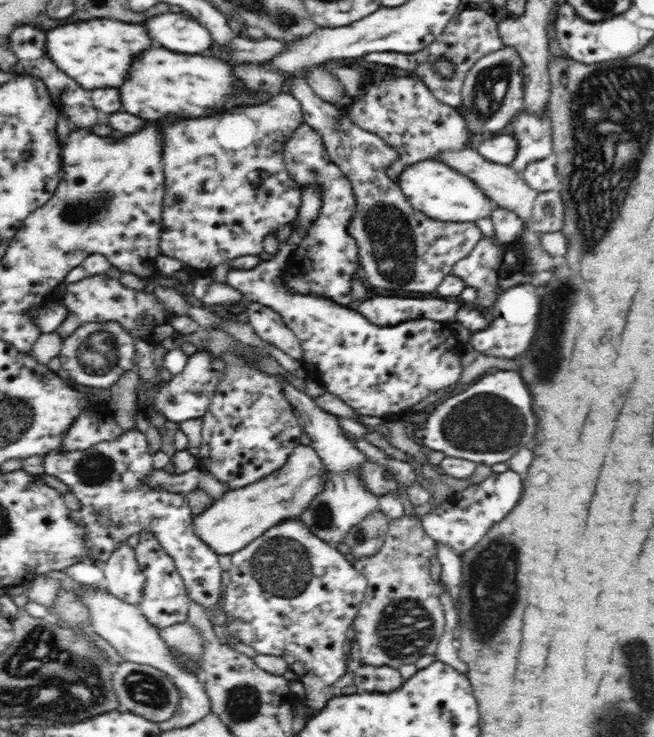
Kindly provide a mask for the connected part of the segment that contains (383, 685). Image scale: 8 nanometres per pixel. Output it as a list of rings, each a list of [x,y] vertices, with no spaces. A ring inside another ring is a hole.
[[[360,664],[354,668],[353,681],[361,692],[390,693],[400,689],[405,679],[397,668]]]

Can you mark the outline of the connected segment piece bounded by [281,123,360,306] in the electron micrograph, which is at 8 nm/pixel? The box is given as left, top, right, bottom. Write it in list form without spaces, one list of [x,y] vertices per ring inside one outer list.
[[[306,123],[300,124],[292,136],[285,141],[283,161],[292,180],[295,180],[302,188],[315,186],[321,192],[322,208],[320,208],[320,215],[311,222],[311,225],[307,226],[301,243],[289,254],[285,262],[285,272],[281,276],[281,283],[292,292],[322,296],[346,306],[352,302],[353,298],[350,287],[352,286],[352,277],[360,268],[358,247],[353,236],[349,233],[349,224],[356,214],[356,201],[351,182],[329,157],[320,133]]]

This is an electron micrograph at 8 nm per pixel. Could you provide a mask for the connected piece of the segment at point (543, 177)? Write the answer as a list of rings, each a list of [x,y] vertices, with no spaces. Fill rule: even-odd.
[[[550,153],[542,160],[534,160],[534,162],[526,164],[526,168],[522,170],[521,174],[526,184],[539,193],[553,191],[558,188],[560,183],[555,164],[556,157],[553,153]]]

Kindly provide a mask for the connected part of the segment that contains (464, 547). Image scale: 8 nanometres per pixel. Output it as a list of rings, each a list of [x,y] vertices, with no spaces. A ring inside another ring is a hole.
[[[508,470],[502,474],[494,473],[480,484],[472,484],[466,490],[456,491],[431,513],[421,517],[421,523],[426,534],[436,543],[446,545],[458,556],[474,549],[480,543],[486,532],[504,520],[518,504],[523,491],[523,474]]]

